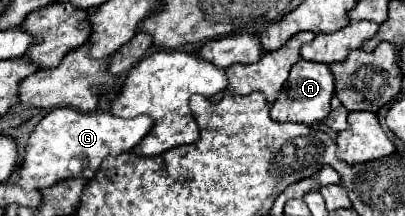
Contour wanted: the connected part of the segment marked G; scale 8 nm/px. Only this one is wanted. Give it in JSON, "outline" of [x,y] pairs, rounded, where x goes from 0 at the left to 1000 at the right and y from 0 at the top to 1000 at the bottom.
{"outline":[[[175,495],[131,505],[86,579],[72,634],[62,736],[47,792],[47,856],[77,884],[77,875],[126,866],[170,819],[225,829],[240,810],[249,745],[259,727],[323,699],[373,606],[373,588],[378,588],[378,560],[363,532],[304,551],[269,514],[205,523]]]}

